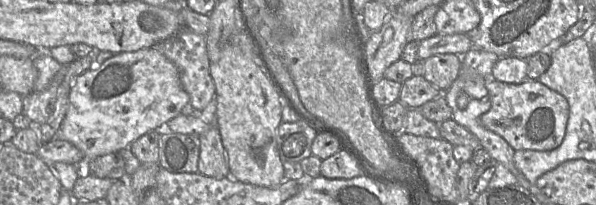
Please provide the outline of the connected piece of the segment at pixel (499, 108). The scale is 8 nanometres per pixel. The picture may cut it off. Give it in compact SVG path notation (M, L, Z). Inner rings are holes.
M489 78L486 88L491 107L481 116L481 123L505 139L515 151L549 151L561 145L569 119L569 103L563 95L538 80L513 84Z

